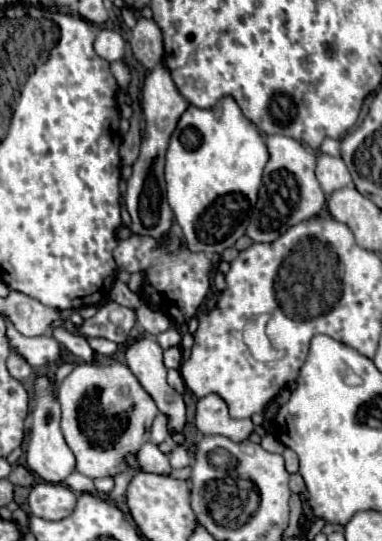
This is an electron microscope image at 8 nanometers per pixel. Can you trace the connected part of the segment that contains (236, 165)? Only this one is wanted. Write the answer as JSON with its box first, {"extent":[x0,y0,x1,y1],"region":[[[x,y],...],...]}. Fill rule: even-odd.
{"extent":[165,96,267,254],"region":[[[231,96],[221,98],[213,108],[203,110],[193,104],[183,112],[171,134],[167,148],[165,182],[169,194],[169,206],[185,234],[187,248],[191,252],[223,254],[225,248],[233,246],[247,230],[249,210],[257,202],[257,192],[261,186],[263,168],[267,164],[267,146],[259,136],[255,124],[247,120]]]}

